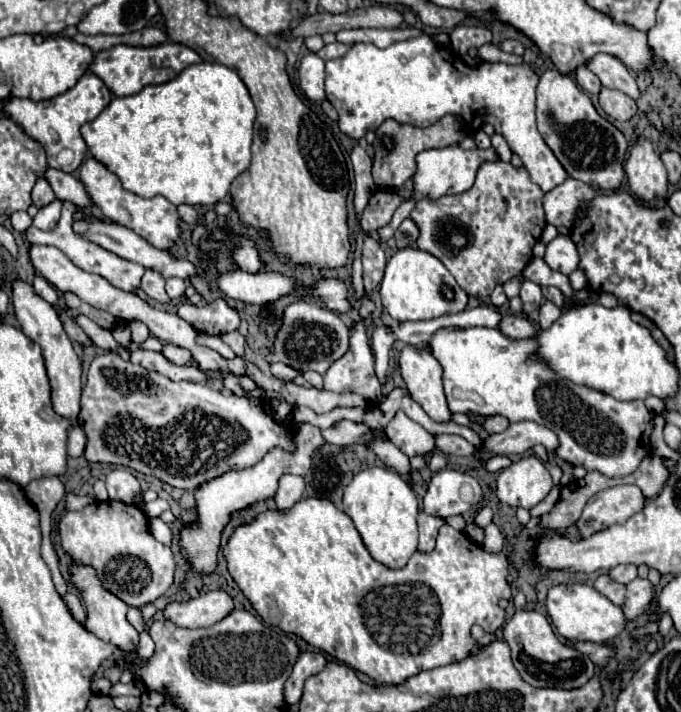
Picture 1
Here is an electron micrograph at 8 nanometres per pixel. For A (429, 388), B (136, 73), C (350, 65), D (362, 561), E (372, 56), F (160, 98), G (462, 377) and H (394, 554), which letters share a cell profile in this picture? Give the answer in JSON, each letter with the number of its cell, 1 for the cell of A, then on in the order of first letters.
{"A":1,"B":2,"C":3,"D":4,"E":3,"F":5,"G":6,"H":7}

